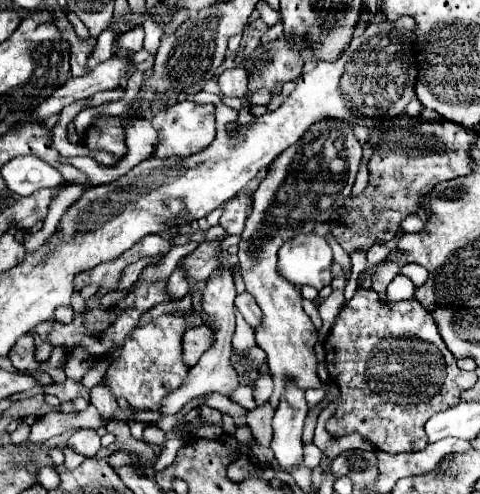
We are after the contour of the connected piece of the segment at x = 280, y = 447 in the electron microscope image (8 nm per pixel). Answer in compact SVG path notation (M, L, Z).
M289 387L281 397L273 417L273 443L271 449L283 473L291 473L303 463L303 423L307 417L307 401L303 391Z

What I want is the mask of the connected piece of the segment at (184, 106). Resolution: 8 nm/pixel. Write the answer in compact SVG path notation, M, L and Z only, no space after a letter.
M177 101L175 105L165 107L165 111L155 113L153 129L159 139L153 149L151 159L167 159L167 157L187 157L195 155L195 151L203 151L215 139L215 107L213 105L197 105L193 101Z

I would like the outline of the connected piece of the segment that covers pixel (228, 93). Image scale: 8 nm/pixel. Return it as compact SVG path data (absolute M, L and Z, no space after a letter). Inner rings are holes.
M243 67L225 69L217 81L225 97L245 97L247 93L247 73Z

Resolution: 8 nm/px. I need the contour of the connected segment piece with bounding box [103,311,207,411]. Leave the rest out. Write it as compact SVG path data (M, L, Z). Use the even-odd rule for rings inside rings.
M191 311L187 315L161 315L145 327L137 327L127 335L123 351L117 361L113 361L103 377L105 387L115 395L115 399L125 397L127 403L137 409L159 411L159 403L163 395L169 395L177 387L181 387L183 379L187 377L187 367L183 363L183 333L191 327L207 325L207 315Z

